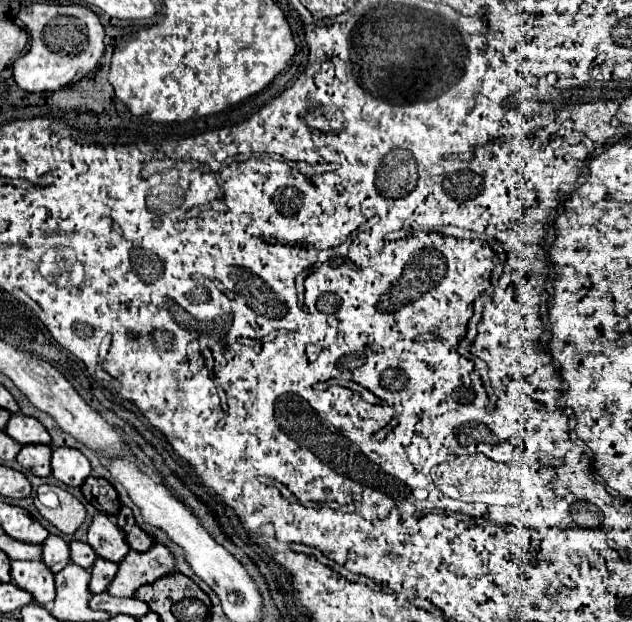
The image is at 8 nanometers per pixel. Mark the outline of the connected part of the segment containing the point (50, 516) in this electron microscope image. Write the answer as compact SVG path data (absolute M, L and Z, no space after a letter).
M51 485L49 489L59 495L61 505L59 505L57 509L49 509L49 507L41 505L41 503L35 499L35 507L37 507L39 513L41 513L49 523L53 523L61 533L73 535L73 533L85 523L85 507L83 507L83 503L81 503L79 499L75 499L71 493L67 493L65 489L57 487L57 485Z

